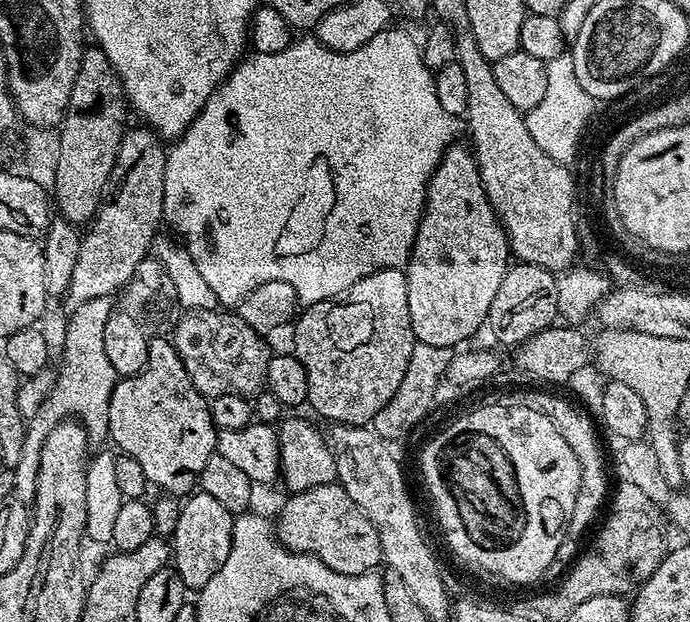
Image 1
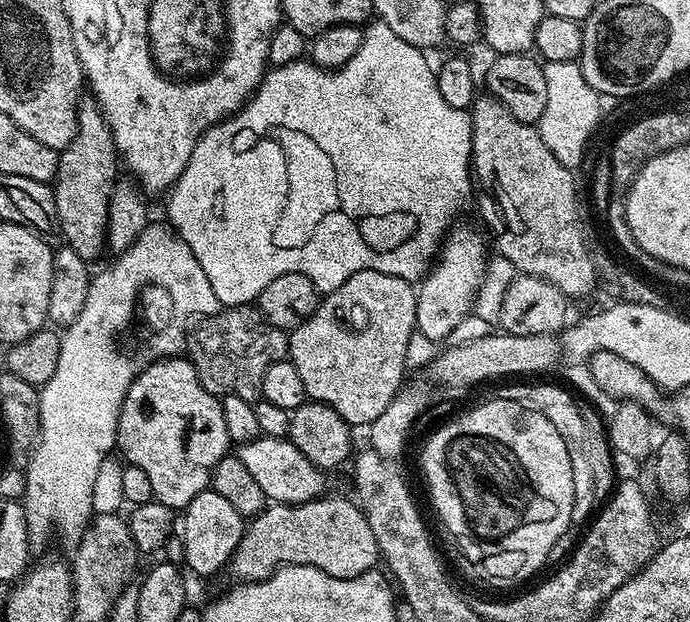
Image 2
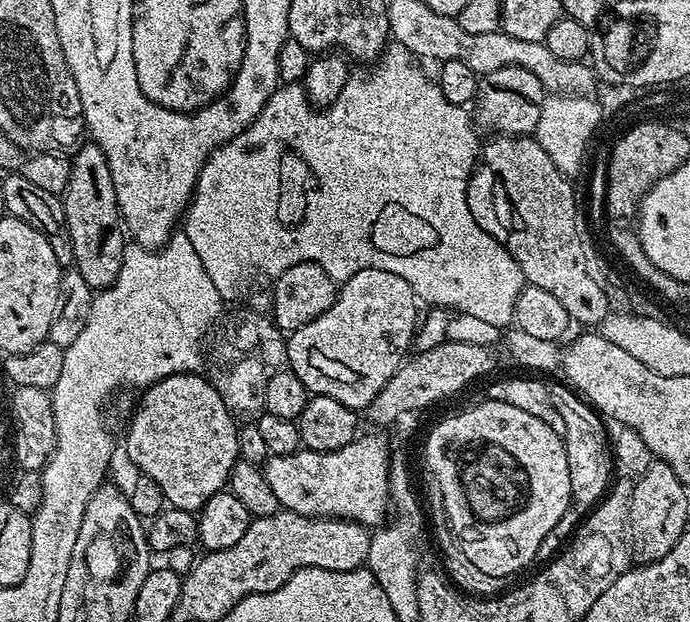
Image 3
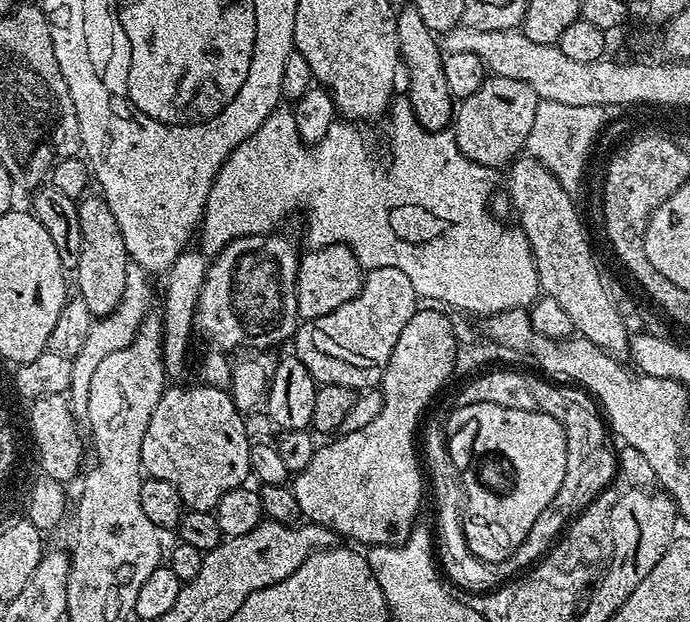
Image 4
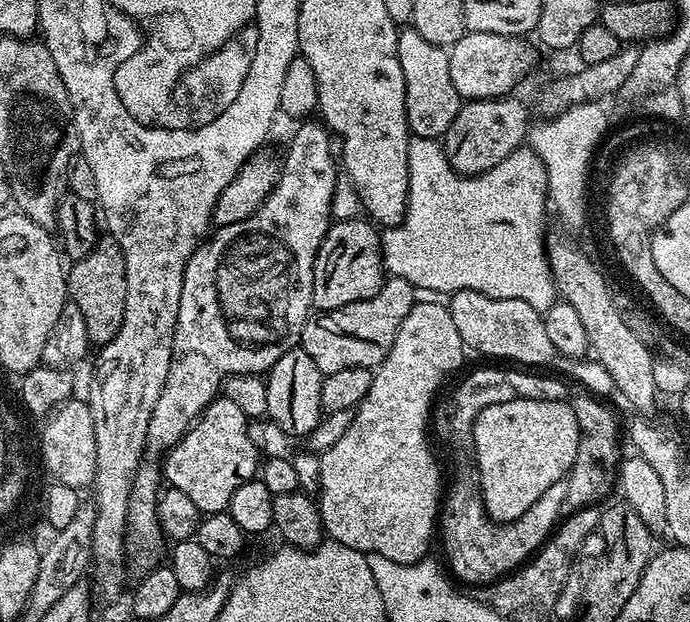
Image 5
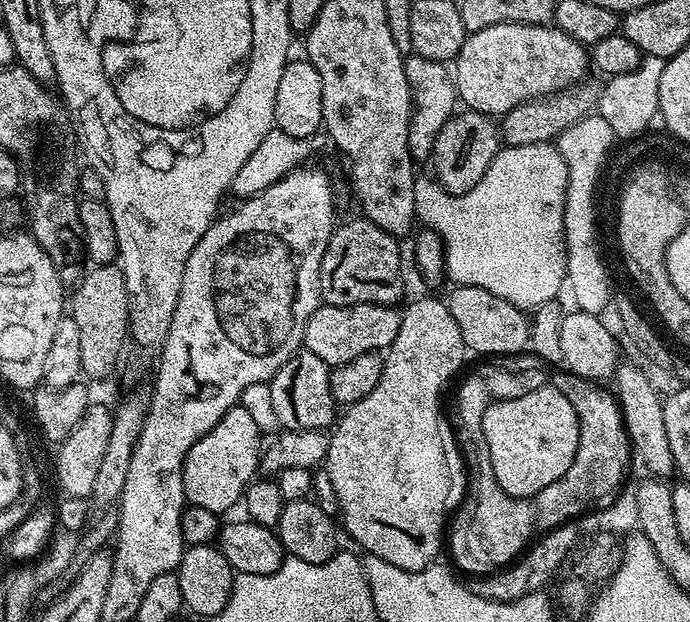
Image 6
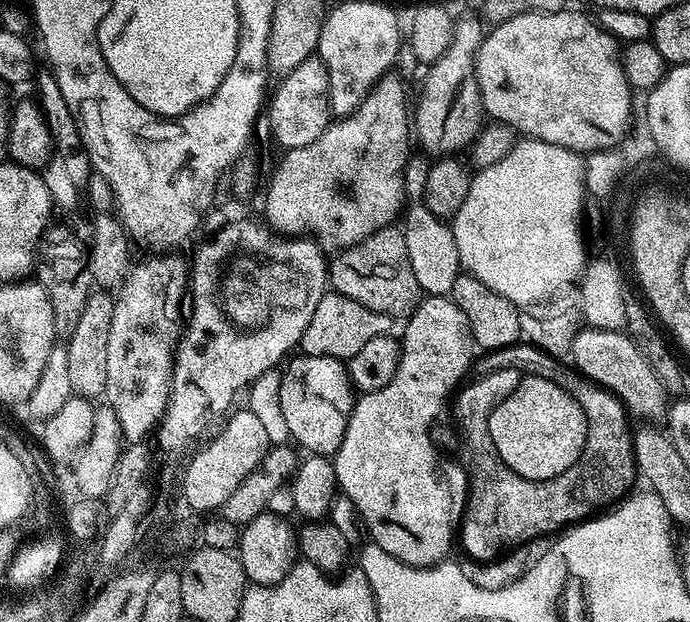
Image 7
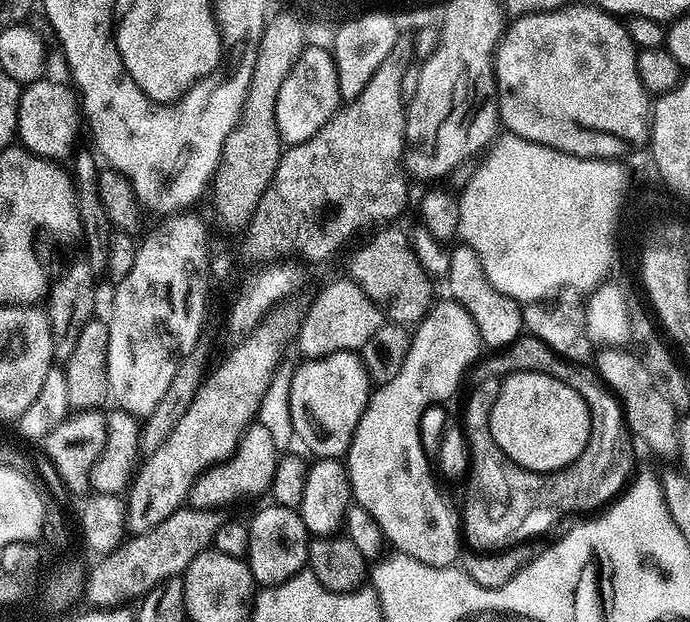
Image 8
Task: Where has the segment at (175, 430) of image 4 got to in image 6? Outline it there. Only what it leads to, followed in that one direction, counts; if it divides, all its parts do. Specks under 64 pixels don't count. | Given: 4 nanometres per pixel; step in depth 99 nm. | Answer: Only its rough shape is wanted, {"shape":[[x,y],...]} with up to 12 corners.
{"shape":[[241,406],[184,459],[188,504],[225,514],[260,467],[262,431]]}

